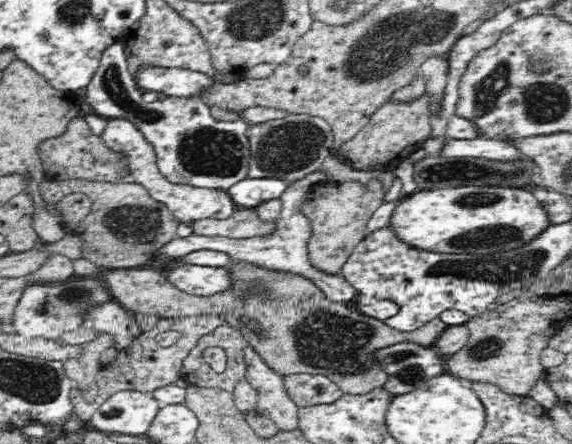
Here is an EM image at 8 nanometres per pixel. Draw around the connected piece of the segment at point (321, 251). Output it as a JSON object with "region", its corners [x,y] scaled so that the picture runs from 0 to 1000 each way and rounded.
{"region":[[[652,401],[645,412],[621,405],[605,410],[565,408],[545,417],[524,462],[524,477],[542,495],[544,529],[537,545],[544,597],[568,617],[594,617],[621,554],[640,532],[649,484],[670,457],[666,408]]]}

